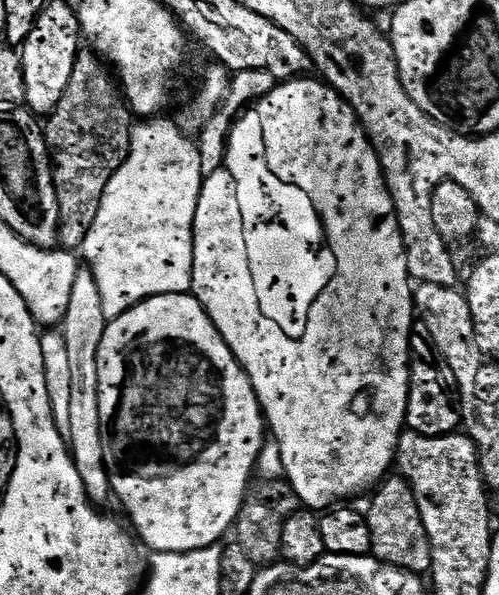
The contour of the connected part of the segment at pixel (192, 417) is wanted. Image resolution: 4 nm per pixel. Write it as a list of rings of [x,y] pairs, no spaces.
[[[161,294],[148,300],[142,300],[137,306],[125,310],[116,320],[107,321],[107,329],[101,338],[101,350],[97,350],[97,382],[99,383],[99,401],[101,402],[101,442],[105,454],[105,466],[111,479],[111,491],[114,499],[123,503],[127,516],[131,519],[130,527],[134,535],[144,545],[156,552],[192,552],[202,548],[214,548],[219,539],[238,521],[239,513],[245,507],[243,499],[247,496],[247,483],[251,472],[256,471],[259,455],[265,443],[265,421],[263,407],[259,405],[257,394],[237,362],[233,350],[221,338],[217,326],[201,306],[194,294]]]

